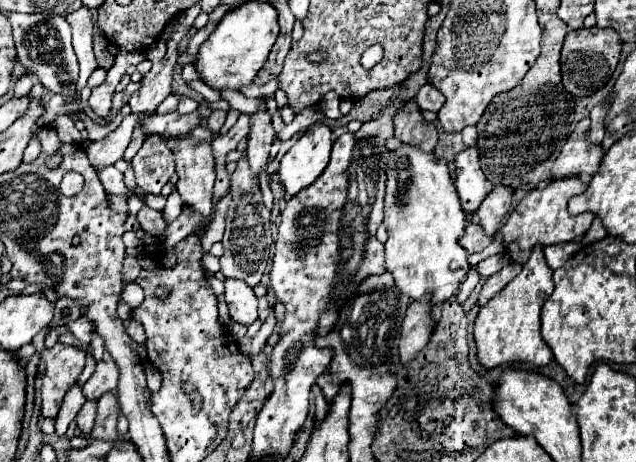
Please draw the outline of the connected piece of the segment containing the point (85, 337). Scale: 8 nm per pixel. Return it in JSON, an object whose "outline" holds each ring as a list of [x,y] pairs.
{"outline":[[[79,317],[79,319],[75,319],[75,321],[71,321],[71,323],[67,323],[65,325],[81,343],[89,343],[91,341],[91,335],[93,335],[93,327],[91,327],[91,321],[87,319],[87,317]]]}

